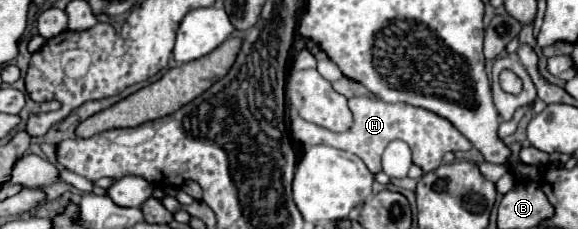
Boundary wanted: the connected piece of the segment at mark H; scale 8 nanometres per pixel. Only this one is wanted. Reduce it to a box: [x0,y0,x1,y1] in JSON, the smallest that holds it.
[291,97,471,174]

